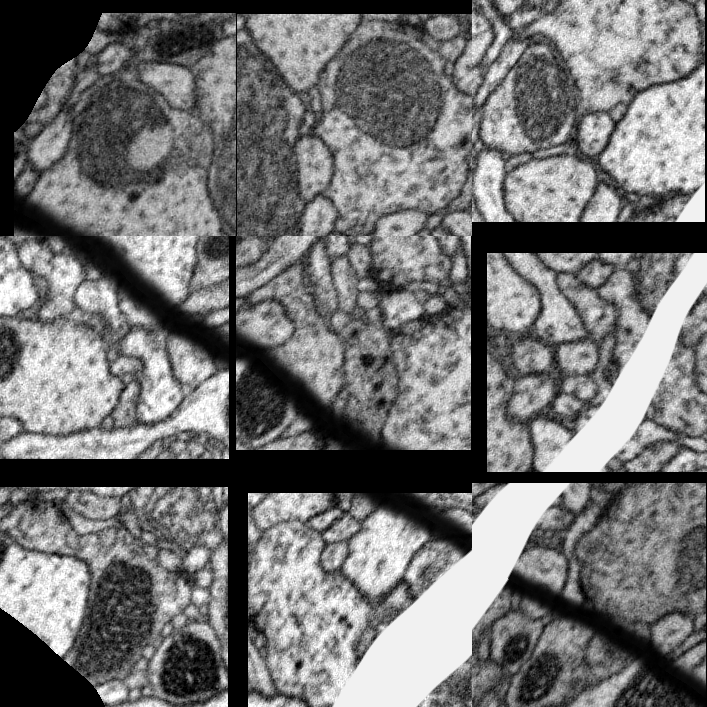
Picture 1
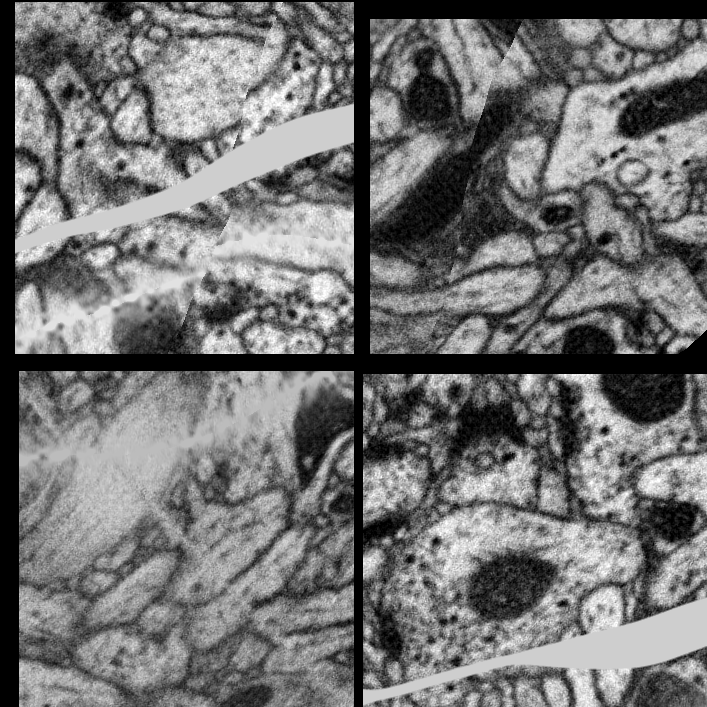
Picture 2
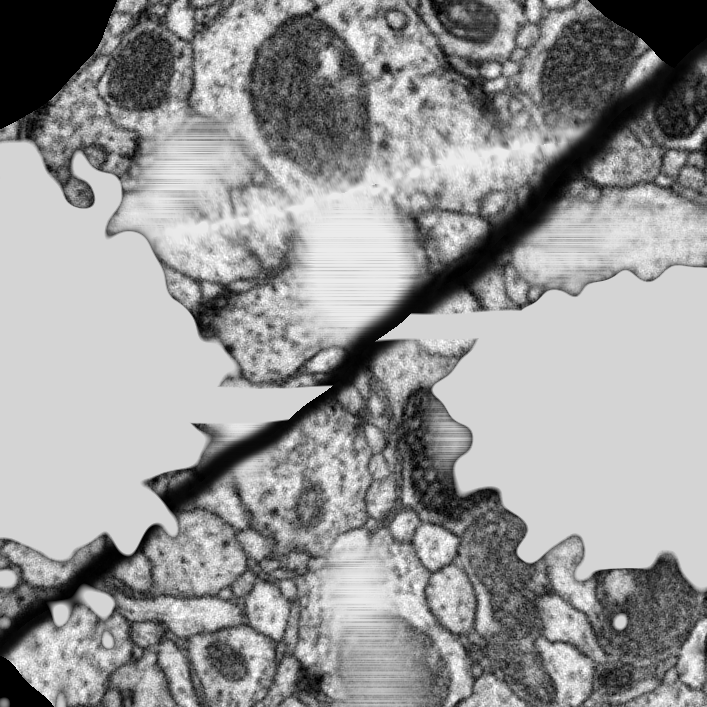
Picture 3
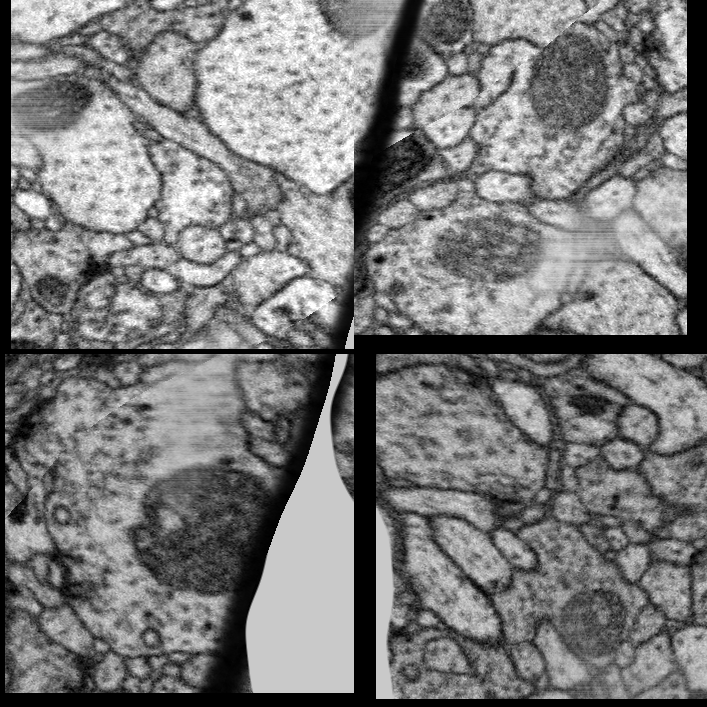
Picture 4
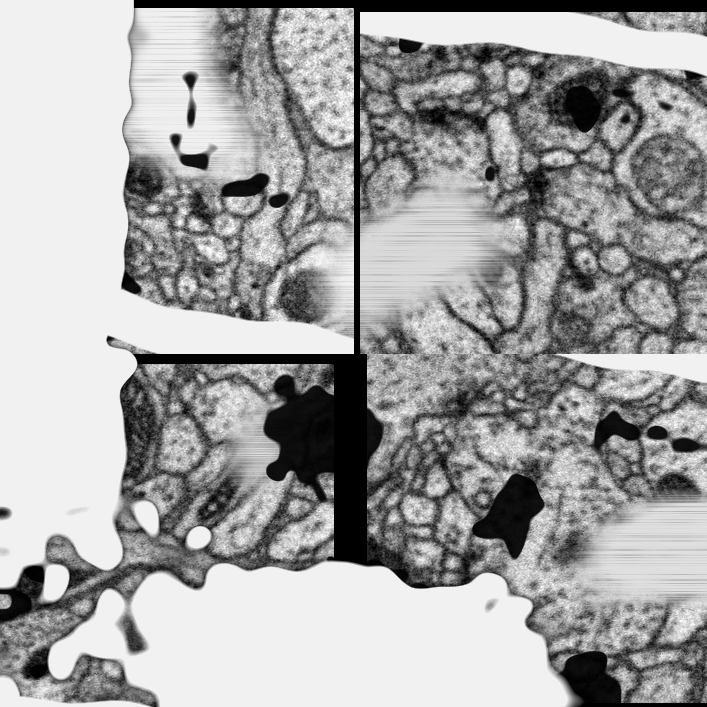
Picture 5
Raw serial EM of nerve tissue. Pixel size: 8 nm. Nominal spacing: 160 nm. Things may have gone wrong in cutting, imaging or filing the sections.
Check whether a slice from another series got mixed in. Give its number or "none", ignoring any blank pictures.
2

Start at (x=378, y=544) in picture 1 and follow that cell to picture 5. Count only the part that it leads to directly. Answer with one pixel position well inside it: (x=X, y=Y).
(x=684, y=461)

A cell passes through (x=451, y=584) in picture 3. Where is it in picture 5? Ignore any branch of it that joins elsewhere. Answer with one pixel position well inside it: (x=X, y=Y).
(x=183, y=446)

